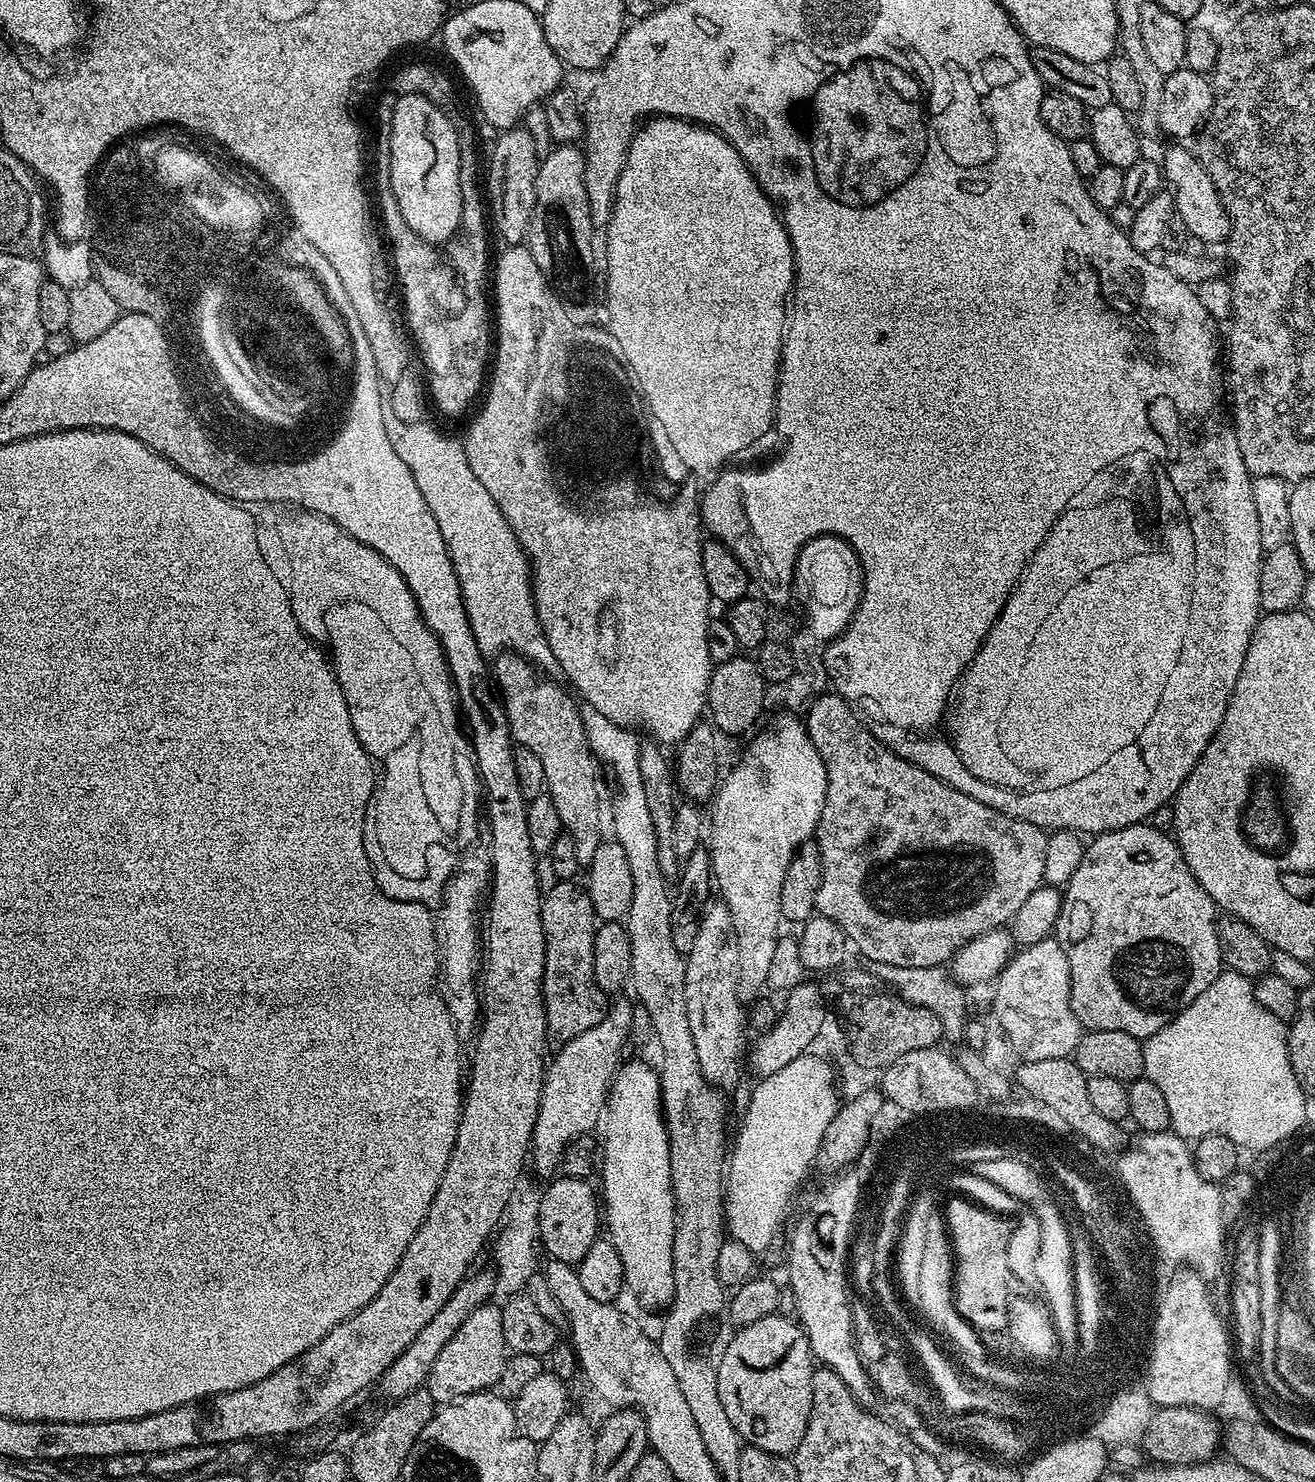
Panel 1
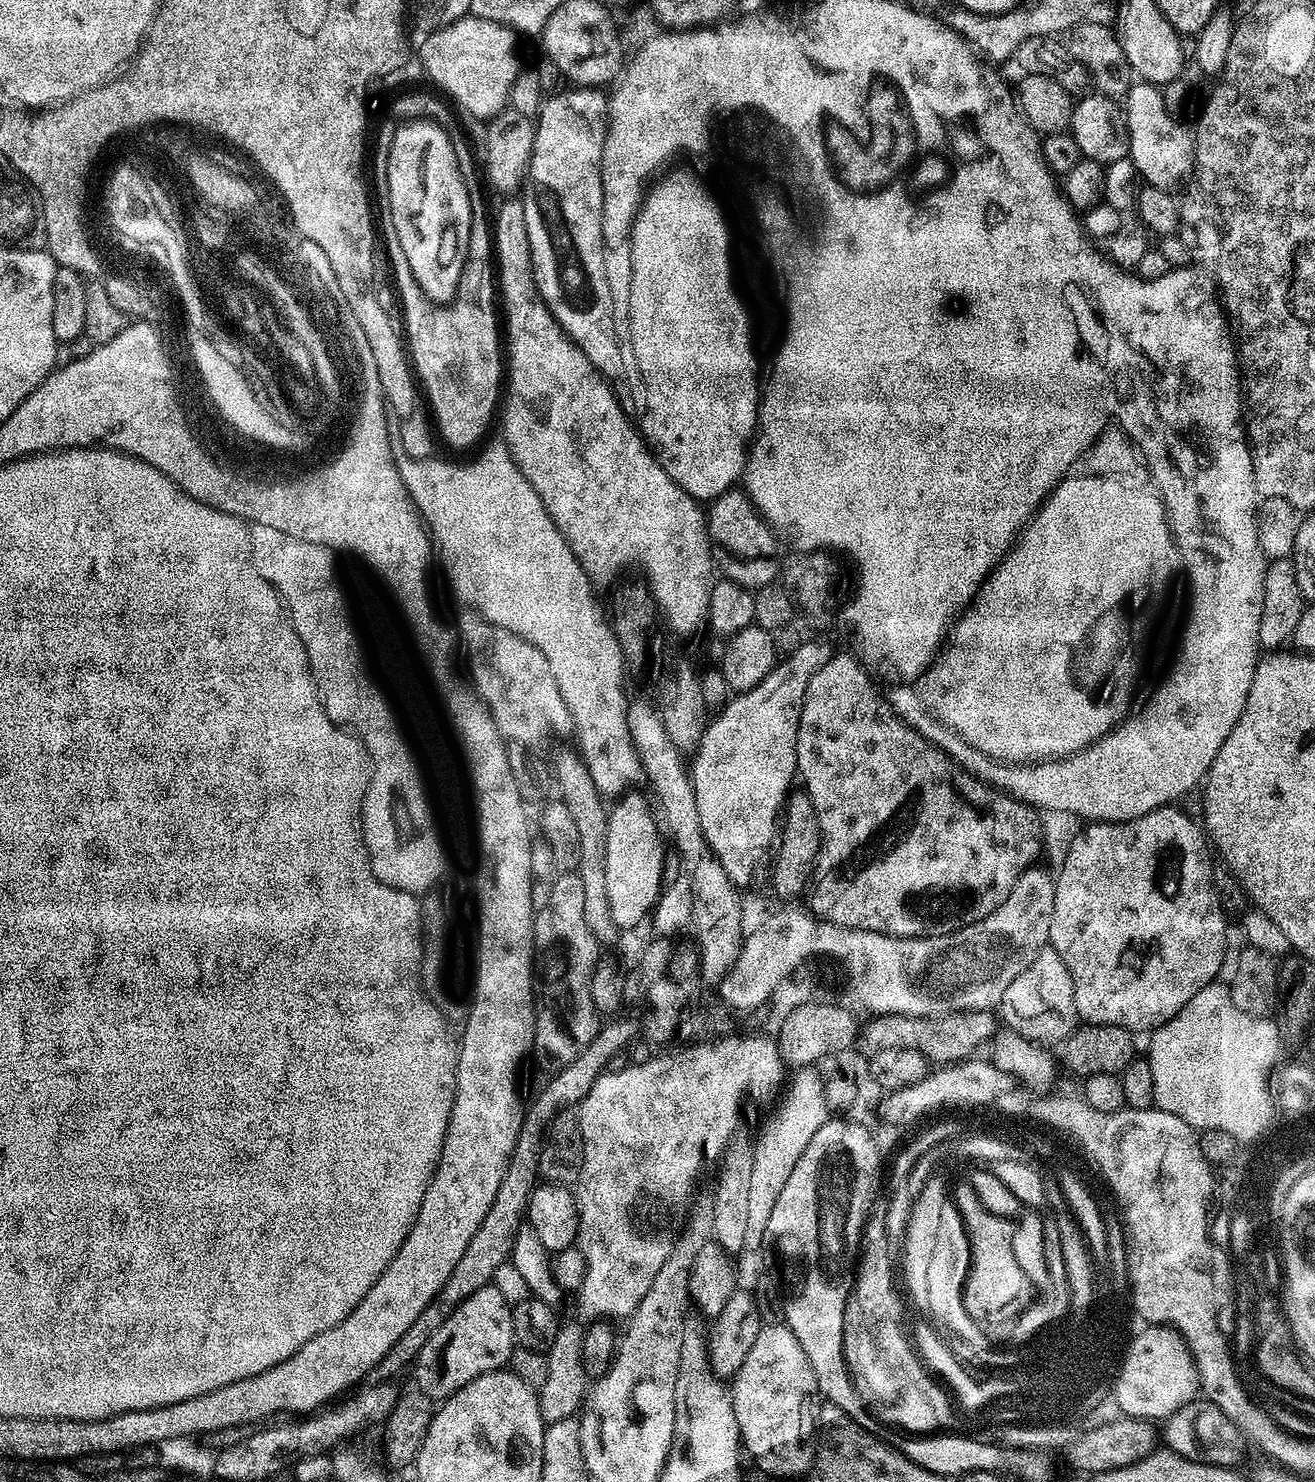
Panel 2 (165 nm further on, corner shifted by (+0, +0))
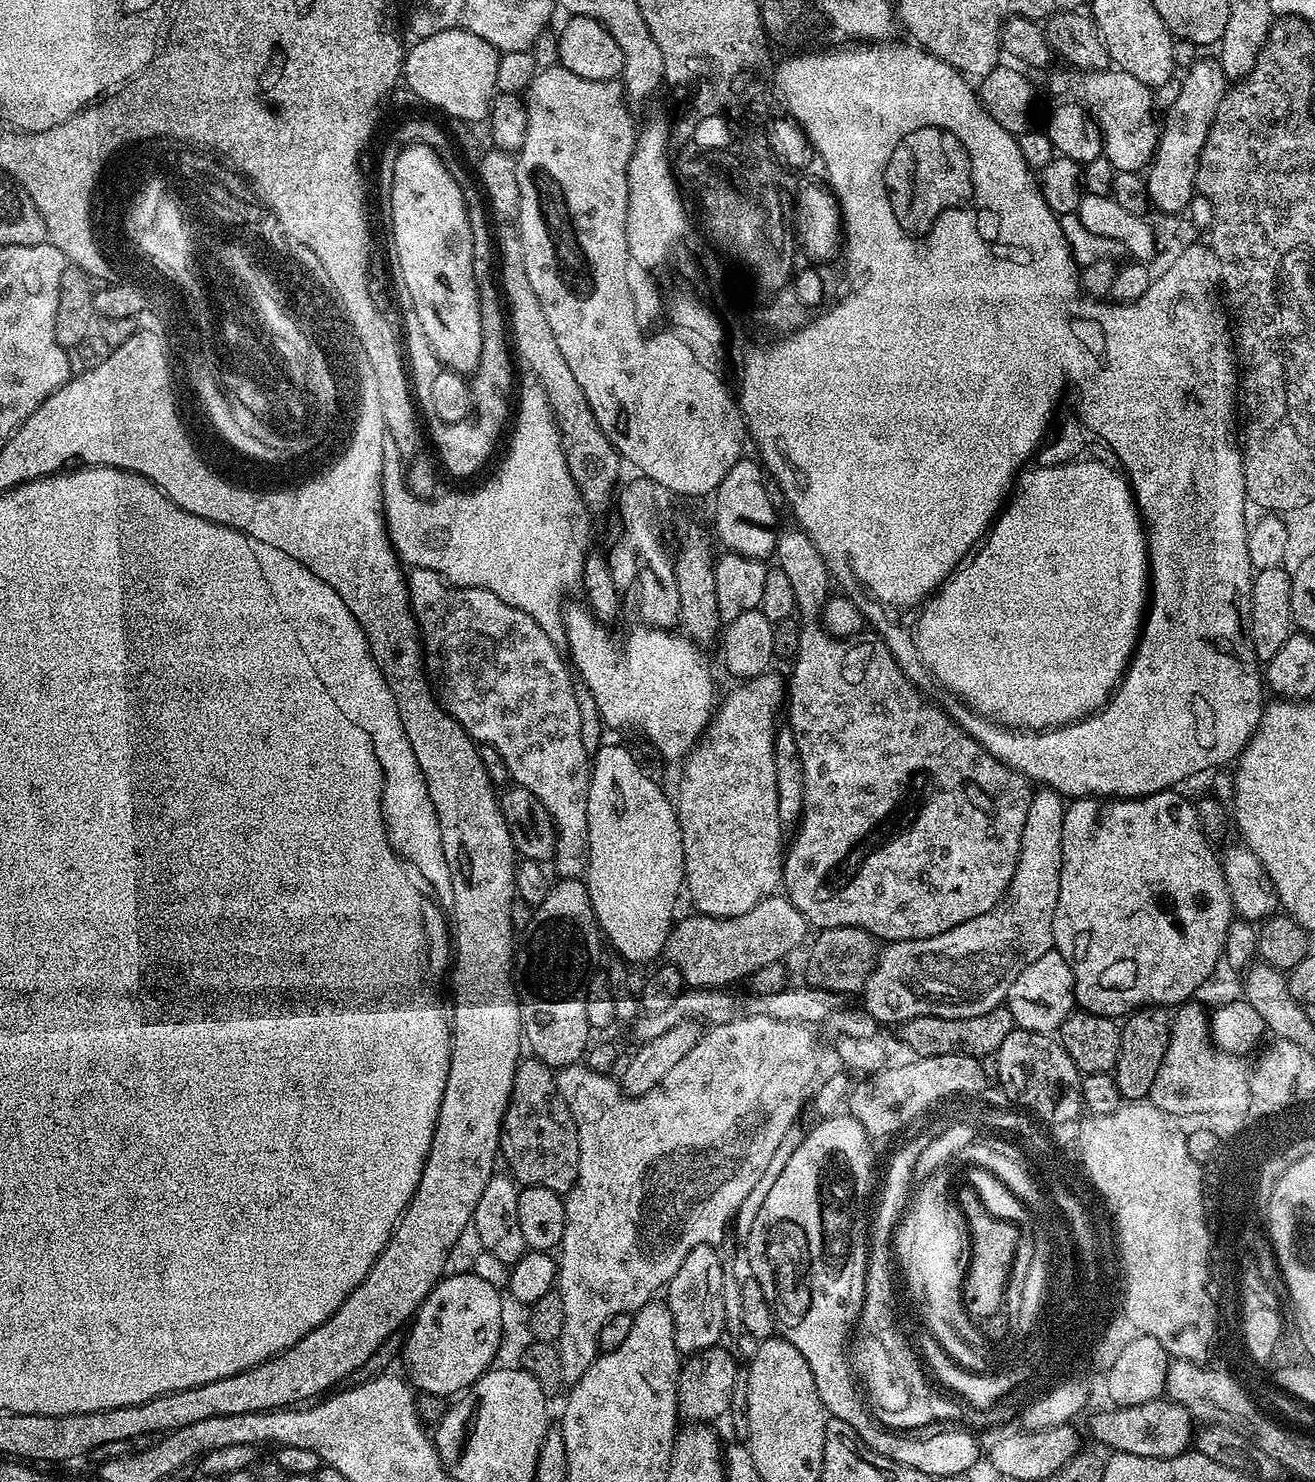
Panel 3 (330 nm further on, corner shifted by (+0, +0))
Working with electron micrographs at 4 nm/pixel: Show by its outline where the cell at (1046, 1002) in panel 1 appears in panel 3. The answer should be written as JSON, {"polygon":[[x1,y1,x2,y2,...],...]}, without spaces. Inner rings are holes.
{"polygon":[[1055,950,1042,954,1038,962,1030,962,1008,991,1006,1006,1010,1010,1015,1027,1028,1031,1055,1033,1060,1023,1074,1011,1076,1004,1076,983,1070,966,1066,966,1066,958]]}

